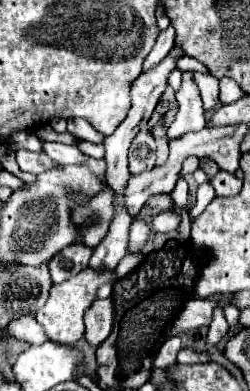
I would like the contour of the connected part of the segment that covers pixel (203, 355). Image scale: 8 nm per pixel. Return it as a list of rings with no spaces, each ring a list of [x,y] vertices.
[[[184,348],[178,354],[178,362],[180,364],[196,364],[196,362],[208,362],[208,360],[210,360],[210,354],[208,352],[196,352],[192,348]]]

